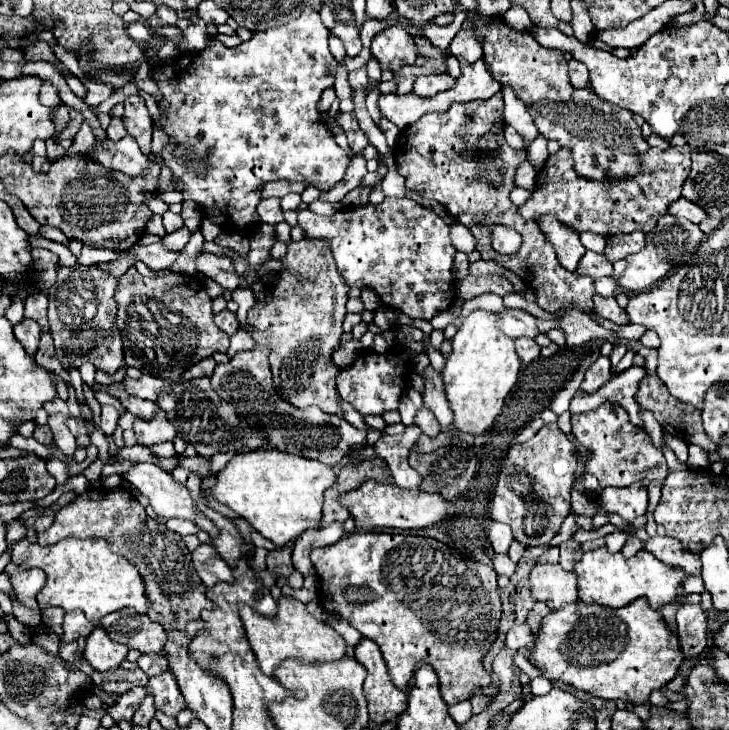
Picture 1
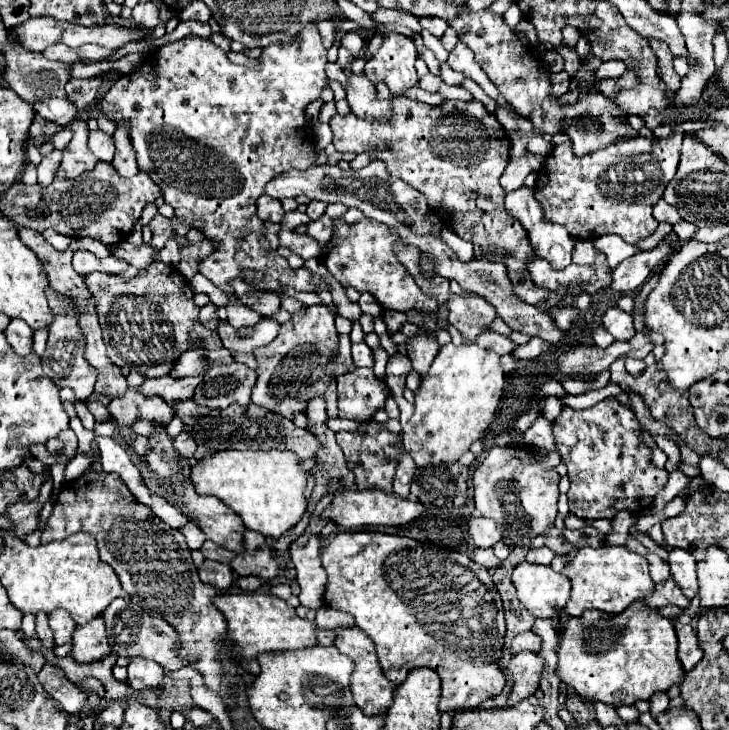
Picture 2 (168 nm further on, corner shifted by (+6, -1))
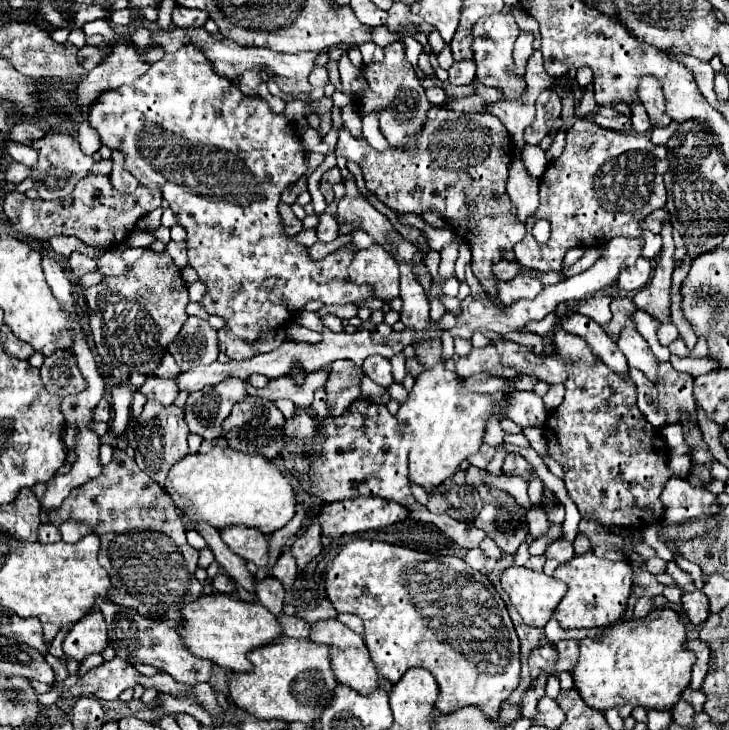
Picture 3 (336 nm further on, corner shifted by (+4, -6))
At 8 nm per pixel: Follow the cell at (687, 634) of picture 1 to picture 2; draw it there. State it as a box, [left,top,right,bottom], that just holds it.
[674,621,702,671]

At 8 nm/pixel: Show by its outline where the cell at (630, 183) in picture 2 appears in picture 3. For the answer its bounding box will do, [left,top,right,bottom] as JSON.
[514,120,668,272]

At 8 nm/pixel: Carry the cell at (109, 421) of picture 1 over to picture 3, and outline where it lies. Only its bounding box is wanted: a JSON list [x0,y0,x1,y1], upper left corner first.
[94,398,112,422]

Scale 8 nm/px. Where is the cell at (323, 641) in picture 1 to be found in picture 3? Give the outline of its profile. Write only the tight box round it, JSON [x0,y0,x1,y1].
[178,592,282,672]

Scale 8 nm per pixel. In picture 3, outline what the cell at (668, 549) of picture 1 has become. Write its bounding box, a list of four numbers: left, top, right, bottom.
[682,590,710,626]

